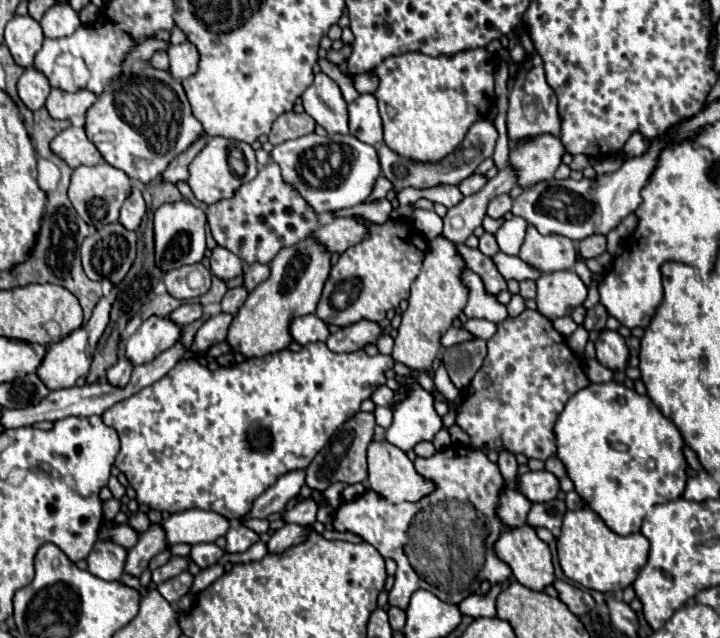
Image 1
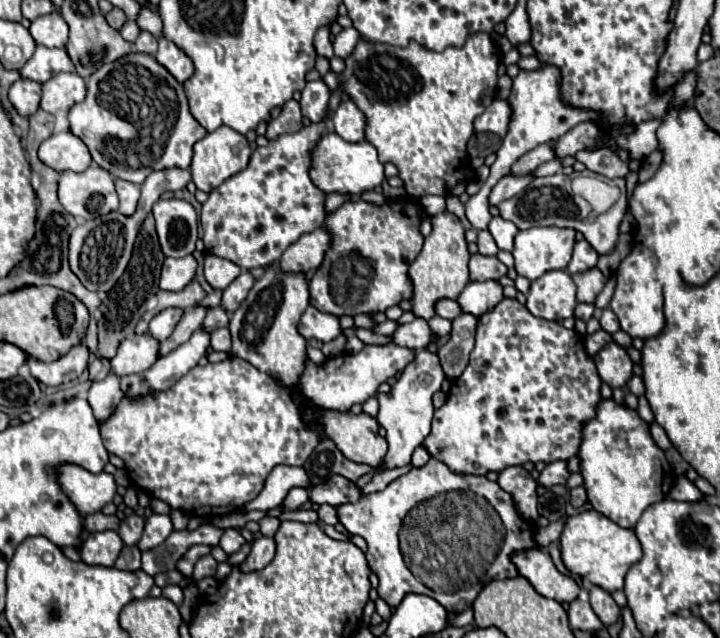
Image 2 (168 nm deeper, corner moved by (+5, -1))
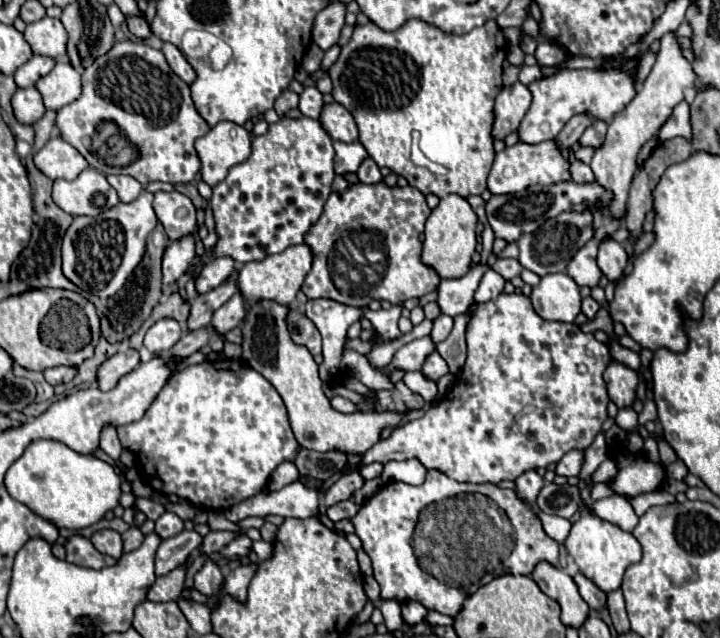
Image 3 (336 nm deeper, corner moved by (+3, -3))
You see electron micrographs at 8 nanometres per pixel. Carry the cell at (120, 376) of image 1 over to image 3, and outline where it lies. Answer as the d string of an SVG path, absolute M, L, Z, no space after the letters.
M106 427L106 429L102 431L102 435L100 435L100 449L102 449L108 457L112 457L114 461L120 459L120 453L124 451L124 447L122 447L122 443L120 443L114 427Z

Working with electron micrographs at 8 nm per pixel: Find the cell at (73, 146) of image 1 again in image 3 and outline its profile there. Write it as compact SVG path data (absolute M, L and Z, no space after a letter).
M52 137L34 155L34 165L50 179L74 179L88 167L88 161L64 139Z

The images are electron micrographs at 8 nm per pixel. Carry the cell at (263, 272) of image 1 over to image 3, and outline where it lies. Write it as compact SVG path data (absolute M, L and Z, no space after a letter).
M236 293L232 299L228 299L228 303L224 303L224 307L216 309L212 315L212 327L216 333L226 335L228 331L232 331L234 327L238 327L242 323L246 315L246 307L244 307L244 299L240 293Z

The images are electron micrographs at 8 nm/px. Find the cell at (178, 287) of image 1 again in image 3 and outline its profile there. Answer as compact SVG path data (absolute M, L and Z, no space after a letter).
M184 235L178 241L172 241L162 257L162 283L174 282L182 277L196 257L196 239L194 235Z

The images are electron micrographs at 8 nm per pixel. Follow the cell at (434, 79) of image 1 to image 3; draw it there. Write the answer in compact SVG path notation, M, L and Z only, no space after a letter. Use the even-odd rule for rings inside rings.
M408 19L396 31L384 31L376 23L368 21L366 25L354 25L350 41L342 47L336 63L328 69L328 75L332 79L334 101L352 113L358 125L358 141L378 167L388 167L396 175L402 175L424 195L434 193L438 197L448 197L456 193L468 197L486 191L486 177L494 163L494 99L502 89L504 59L506 39L494 19L464 35L446 33L422 19ZM414 129L422 133L422 153L430 161L444 165L448 169L446 175L434 175L410 161Z

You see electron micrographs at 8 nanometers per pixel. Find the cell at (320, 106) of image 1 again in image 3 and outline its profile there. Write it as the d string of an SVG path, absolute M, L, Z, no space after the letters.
M306 87L302 93L300 93L300 103L298 103L298 109L302 111L302 115L310 117L310 119L318 119L320 117L320 111L322 111L322 93L316 89L316 87Z

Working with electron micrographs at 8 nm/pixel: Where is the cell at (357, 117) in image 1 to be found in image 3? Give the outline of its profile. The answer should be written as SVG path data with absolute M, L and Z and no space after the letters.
M326 103L322 107L322 113L318 117L322 129L334 139L334 141L346 141L352 143L358 139L358 127L346 107L340 103Z

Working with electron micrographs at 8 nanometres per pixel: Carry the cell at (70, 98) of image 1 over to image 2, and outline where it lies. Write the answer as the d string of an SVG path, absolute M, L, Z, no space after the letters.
M58 73L50 81L42 83L40 107L46 113L70 111L76 103L86 99L86 83L76 73Z

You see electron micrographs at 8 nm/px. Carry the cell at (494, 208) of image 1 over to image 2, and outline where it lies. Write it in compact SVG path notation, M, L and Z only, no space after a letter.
M506 175L506 177L502 177L496 185L494 185L494 189L492 189L492 193L490 193L490 205L500 205L502 201L506 201L506 199L510 199L510 197L514 197L516 193L520 193L528 183L532 181L532 175L526 175L526 177L510 177L510 175Z

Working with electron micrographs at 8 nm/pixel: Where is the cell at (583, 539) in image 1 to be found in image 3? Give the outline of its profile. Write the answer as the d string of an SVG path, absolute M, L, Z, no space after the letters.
M594 513L580 515L580 519L572 525L570 535L564 541L564 545L566 545L568 553L574 557L576 565L580 567L580 573L586 575L604 593L618 589L622 583L622 575L624 575L626 567L632 563L638 563L642 557L642 547L632 533L622 531L614 523L608 523Z

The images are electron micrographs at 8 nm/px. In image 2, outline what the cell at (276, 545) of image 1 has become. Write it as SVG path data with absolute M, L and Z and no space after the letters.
M260 537L252 543L252 551L248 559L240 565L242 571L256 571L266 567L276 555L276 541L272 537Z

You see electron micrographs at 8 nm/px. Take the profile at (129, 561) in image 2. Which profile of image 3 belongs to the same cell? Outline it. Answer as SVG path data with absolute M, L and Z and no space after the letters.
M82 535L68 537L64 547L66 547L66 561L68 563L80 565L80 567L92 567L92 569L102 569L112 563L112 559L108 555L102 555L100 551L96 551L92 541Z

